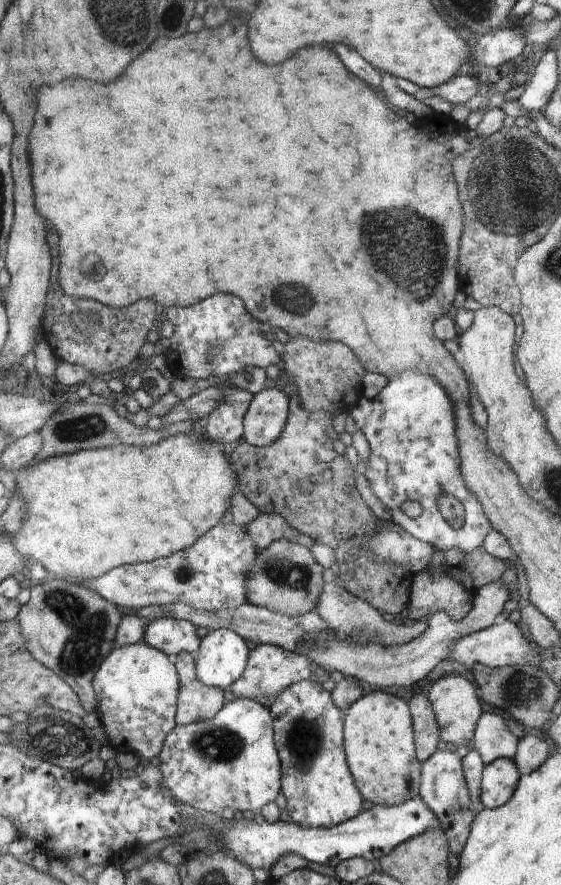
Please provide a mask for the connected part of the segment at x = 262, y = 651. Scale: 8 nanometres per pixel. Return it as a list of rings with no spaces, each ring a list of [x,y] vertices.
[[[259,644],[254,646],[254,650],[250,652],[248,664],[242,672],[238,680],[234,681],[232,686],[224,688],[224,696],[226,696],[226,704],[234,702],[235,699],[248,698],[256,700],[260,704],[270,708],[281,692],[303,680],[317,681],[318,684],[324,684],[330,678],[330,674],[324,670],[324,667],[314,663],[308,656],[303,653],[290,652],[274,645]]]

